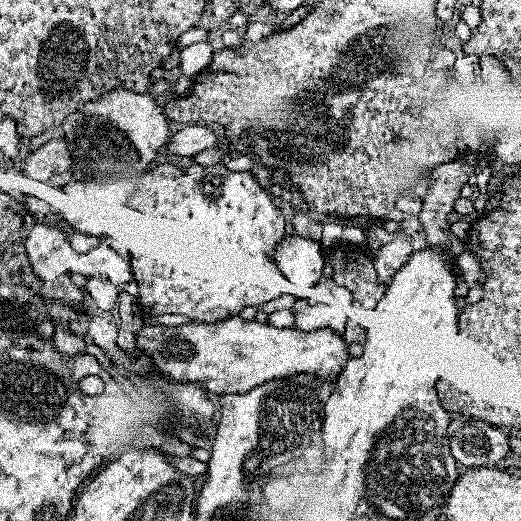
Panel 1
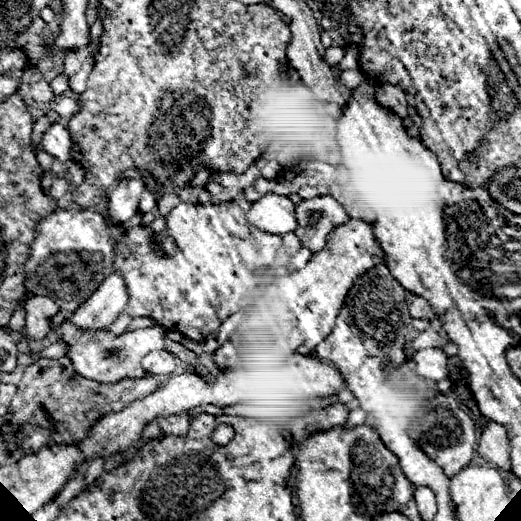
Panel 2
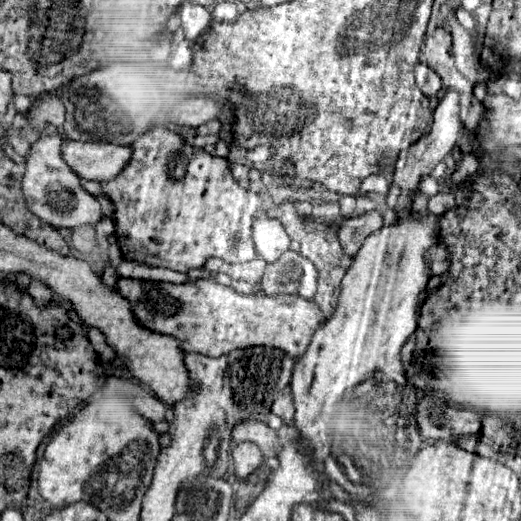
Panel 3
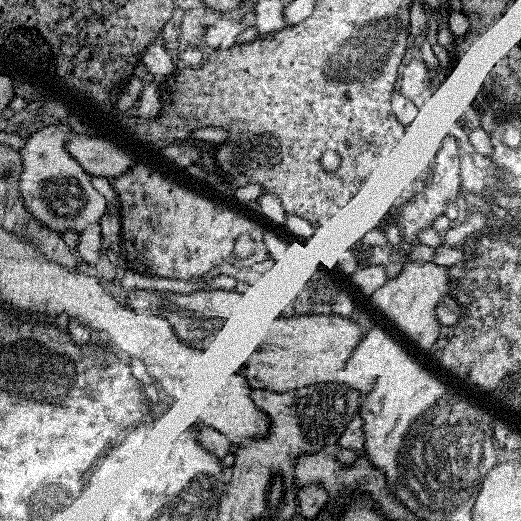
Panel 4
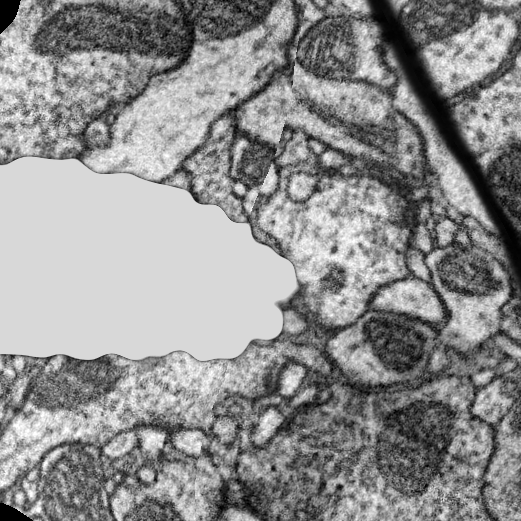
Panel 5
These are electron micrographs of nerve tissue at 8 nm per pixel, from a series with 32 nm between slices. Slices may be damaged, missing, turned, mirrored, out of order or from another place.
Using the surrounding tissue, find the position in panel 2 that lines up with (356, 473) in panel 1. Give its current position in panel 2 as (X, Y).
(461, 289)

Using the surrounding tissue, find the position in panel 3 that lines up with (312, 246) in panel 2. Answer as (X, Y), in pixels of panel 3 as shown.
(266, 289)

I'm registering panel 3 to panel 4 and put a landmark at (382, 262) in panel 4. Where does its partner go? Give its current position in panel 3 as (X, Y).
(380, 205)

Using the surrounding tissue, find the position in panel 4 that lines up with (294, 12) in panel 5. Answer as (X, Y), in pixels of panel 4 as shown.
(374, 455)

